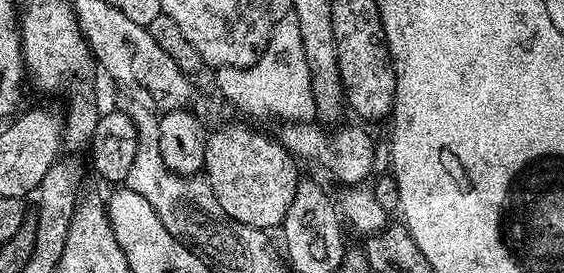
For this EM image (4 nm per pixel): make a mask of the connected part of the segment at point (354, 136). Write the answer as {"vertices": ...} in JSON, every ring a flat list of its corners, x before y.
{"vertices":[[292,121,282,122,280,126,279,142,285,150,298,160,306,159,309,163,318,163,323,170,330,171,338,179,338,184,361,185,366,182,365,178,368,180,374,174,377,147,372,137,363,128,341,125,329,130,316,122,295,123]]}

